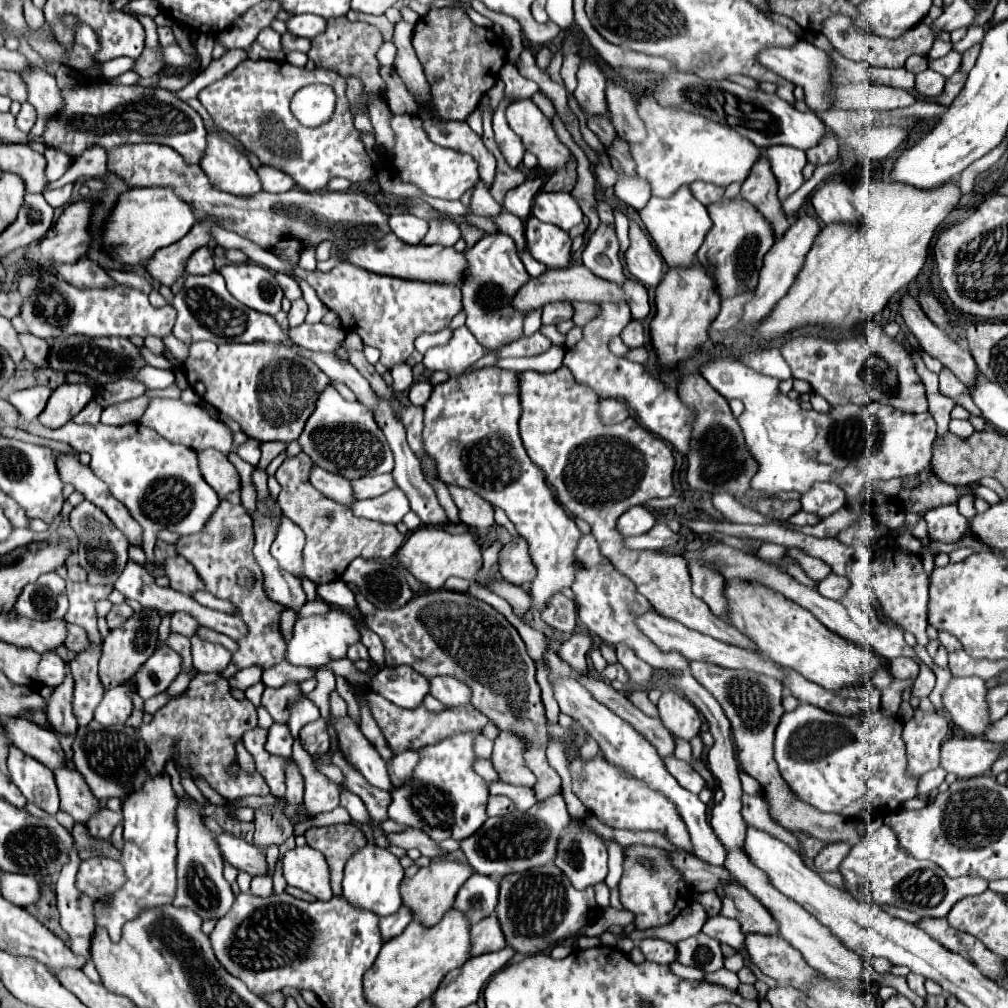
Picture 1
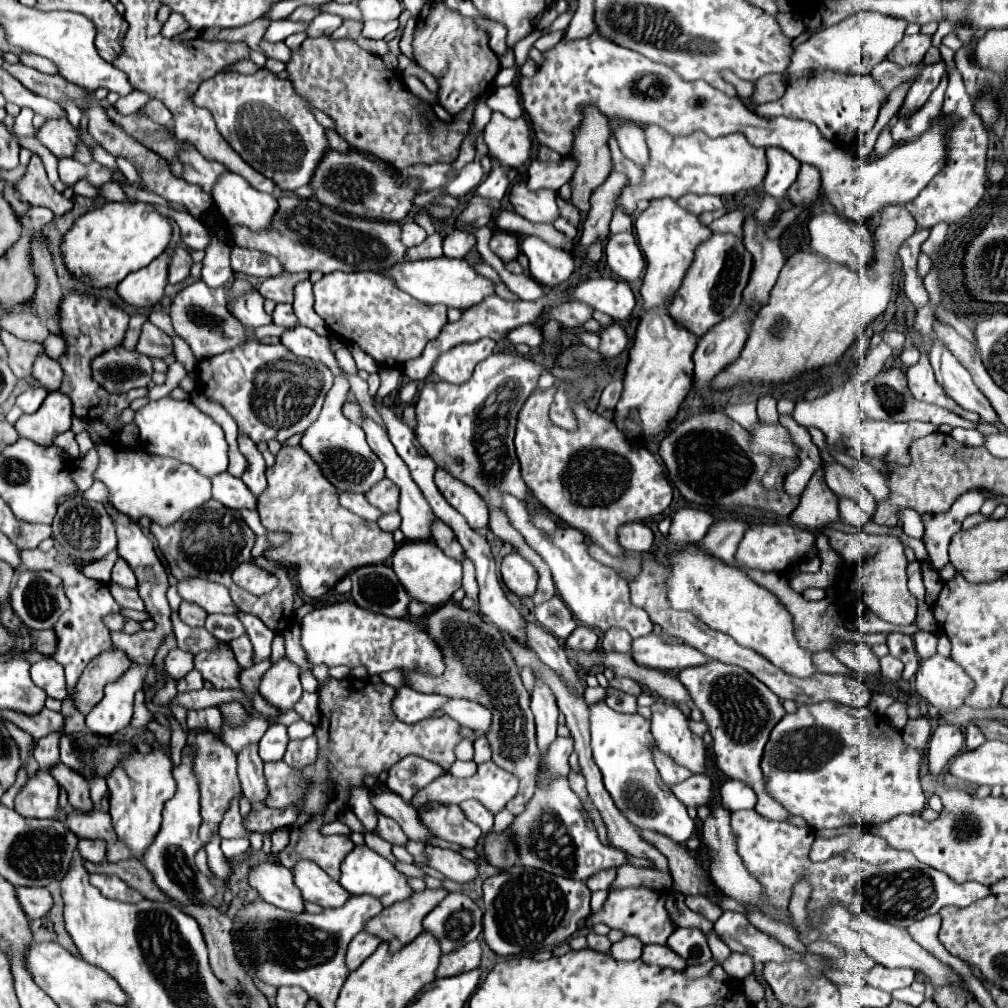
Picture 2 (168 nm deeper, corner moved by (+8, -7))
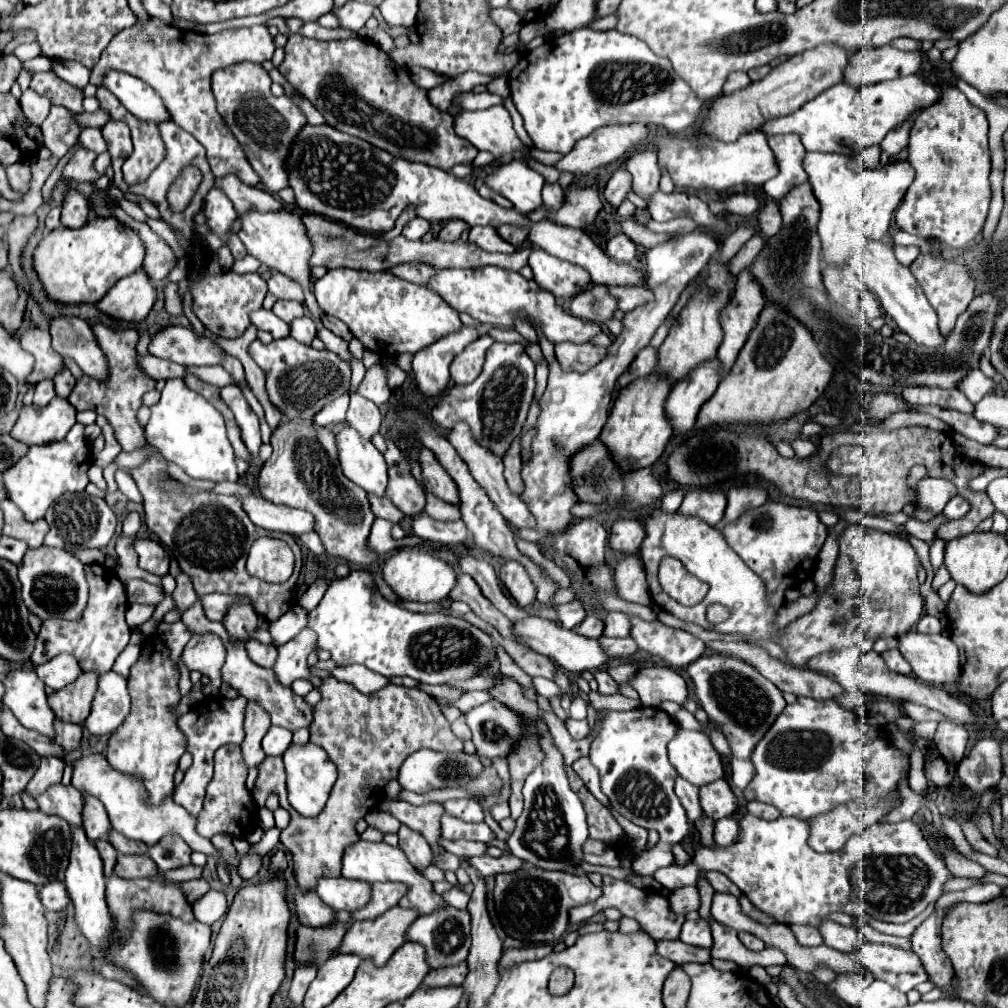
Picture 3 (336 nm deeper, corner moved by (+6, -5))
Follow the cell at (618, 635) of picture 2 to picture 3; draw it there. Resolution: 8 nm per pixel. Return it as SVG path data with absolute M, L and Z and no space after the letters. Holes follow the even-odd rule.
M610 611L604 619L604 637L624 637L628 633L628 619L624 619L624 613Z

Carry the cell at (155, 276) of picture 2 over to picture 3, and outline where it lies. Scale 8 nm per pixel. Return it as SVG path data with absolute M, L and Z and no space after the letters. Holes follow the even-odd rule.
M138 269L136 273L120 279L106 295L98 301L98 309L120 321L144 321L156 303L156 287L148 273Z

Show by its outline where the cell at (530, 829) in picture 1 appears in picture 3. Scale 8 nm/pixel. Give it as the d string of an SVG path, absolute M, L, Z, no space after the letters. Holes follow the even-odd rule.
M572 717L566 719L566 729L572 735L572 739L584 739L588 735L588 731L590 731L586 719L584 721L574 721Z

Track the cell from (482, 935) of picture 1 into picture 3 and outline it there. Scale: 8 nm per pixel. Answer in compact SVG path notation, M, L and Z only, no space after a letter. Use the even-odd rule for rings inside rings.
M466 961L458 963L454 967L438 967L426 975L424 987L446 987L450 983L462 983L466 973L468 973Z

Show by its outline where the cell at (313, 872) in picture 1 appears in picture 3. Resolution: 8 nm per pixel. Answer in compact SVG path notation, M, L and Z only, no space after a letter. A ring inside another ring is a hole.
M320 877L316 883L318 897L332 909L354 911L354 907L364 907L370 895L370 883L360 883L356 879L344 877Z

